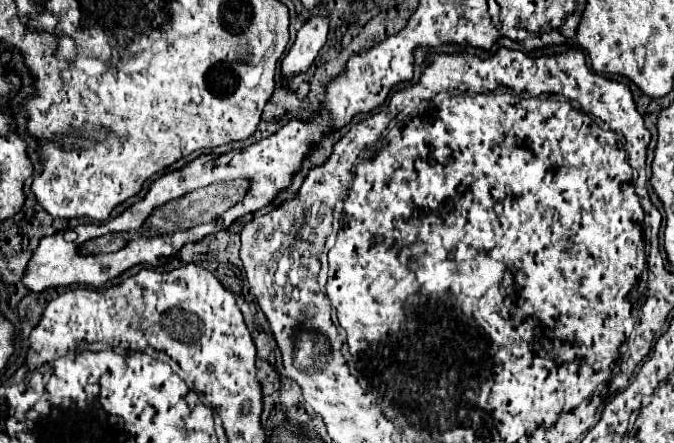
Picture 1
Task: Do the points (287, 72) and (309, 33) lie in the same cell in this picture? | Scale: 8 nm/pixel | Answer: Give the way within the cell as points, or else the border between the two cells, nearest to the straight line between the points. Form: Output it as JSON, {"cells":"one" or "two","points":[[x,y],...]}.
{"cells":"one","points":[[297,48]]}

